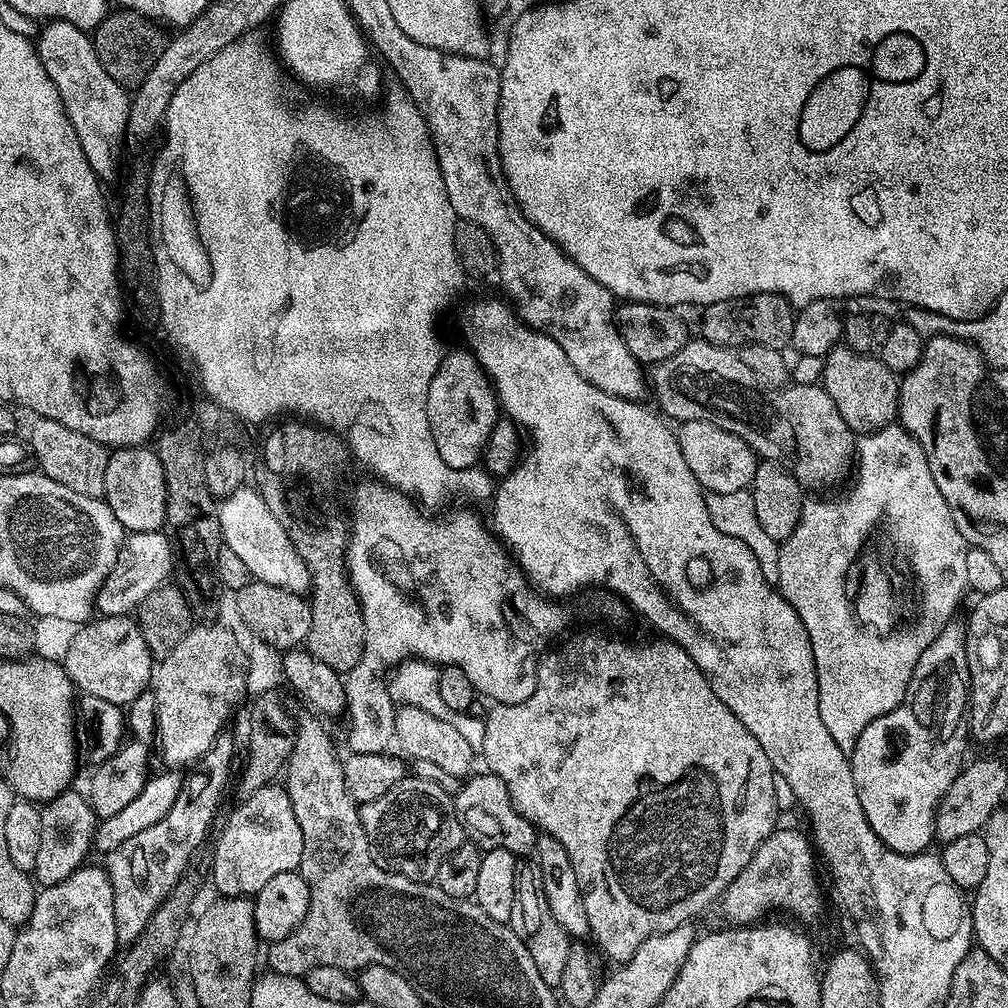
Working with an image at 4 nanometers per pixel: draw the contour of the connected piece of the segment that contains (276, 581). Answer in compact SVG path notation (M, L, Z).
M242 486L234 490L234 494L219 501L218 515L223 547L234 550L234 554L242 558L253 580L261 580L270 586L282 586L282 590L307 593L312 587L312 579L306 570L306 562L302 562L298 550L294 550L294 542L286 538L282 522L278 522L274 514L270 514L270 506L266 506L263 495L248 487Z

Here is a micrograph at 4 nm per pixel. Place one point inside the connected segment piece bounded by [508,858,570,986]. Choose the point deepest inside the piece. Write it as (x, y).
(542, 934)

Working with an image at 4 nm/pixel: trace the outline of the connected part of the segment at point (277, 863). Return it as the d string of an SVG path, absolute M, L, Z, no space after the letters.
M273 782L262 786L254 794L243 797L239 801L240 805L228 816L228 821L224 824L224 829L220 832L220 837L216 840L216 849L212 852L212 878L210 874L210 884L220 891L221 897L243 896L245 898L255 897L257 892L274 878L274 874L283 872L295 872L300 867L302 856L302 834L298 822L294 818L294 806L288 797L287 787Z

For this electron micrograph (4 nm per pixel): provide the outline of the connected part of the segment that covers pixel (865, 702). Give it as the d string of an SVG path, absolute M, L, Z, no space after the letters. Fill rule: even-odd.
M889 423L877 432L859 437L858 463L855 465L851 484L852 489L837 500L805 499L798 526L794 526L792 533L781 544L770 538L770 534L766 534L766 530L762 530L762 525L758 523L751 491L734 494L707 493L710 522L714 522L714 526L718 526L722 534L737 536L742 542L746 542L746 546L750 546L750 550L754 550L754 558L758 558L762 574L766 574L766 578L774 582L786 602L794 606L798 618L802 618L802 626L806 626L818 674L818 714L822 714L822 722L826 725L826 730L830 730L830 738L834 738L834 742L838 742L838 746L846 754L851 753L852 745L858 742L862 727L860 712L864 718L873 720L882 718L882 714L890 714L892 703L902 703L910 678L914 674L914 666L918 666L922 647L921 641L914 638L908 640L910 653L900 654L900 662L906 662L906 666L896 674L894 637L886 634L886 642L880 642L880 634L873 634L855 620L848 619L851 603L848 597L849 588L844 580L847 578L847 571L865 551L864 539L867 538L868 531L875 526L876 520L884 516L893 538L908 551L912 572L920 583L920 632L924 638L935 636L957 615L956 600L962 599L964 592L969 591L966 582L966 554L970 547L962 538L962 530L958 530L958 522L954 522L954 514L950 514L950 506L946 506L946 498L942 498L942 490L938 490L934 482L934 474L930 474L930 462L926 462L922 446L899 423ZM884 650L888 650L890 656L880 656Z

